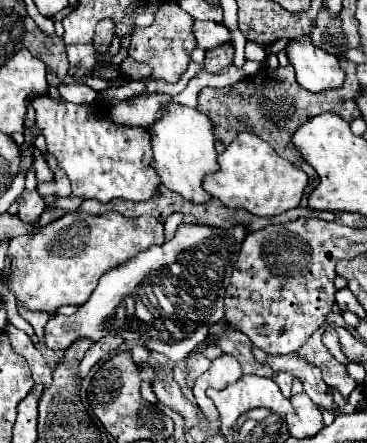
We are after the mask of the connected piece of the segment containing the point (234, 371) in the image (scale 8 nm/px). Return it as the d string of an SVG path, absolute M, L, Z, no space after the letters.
M223 354L219 358L215 358L209 366L207 372L203 372L197 380L195 380L195 386L193 386L193 396L195 396L195 402L199 404L199 408L205 412L205 416L213 416L213 420L219 416L215 412L215 406L211 402L211 398L207 396L207 388L213 386L213 388L223 388L225 384L233 384L237 382L239 378L243 376L243 370L237 362L235 356L231 354Z

